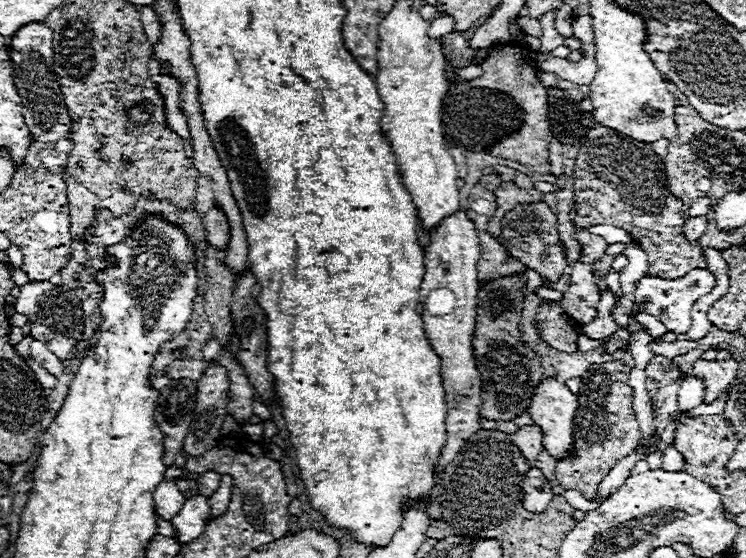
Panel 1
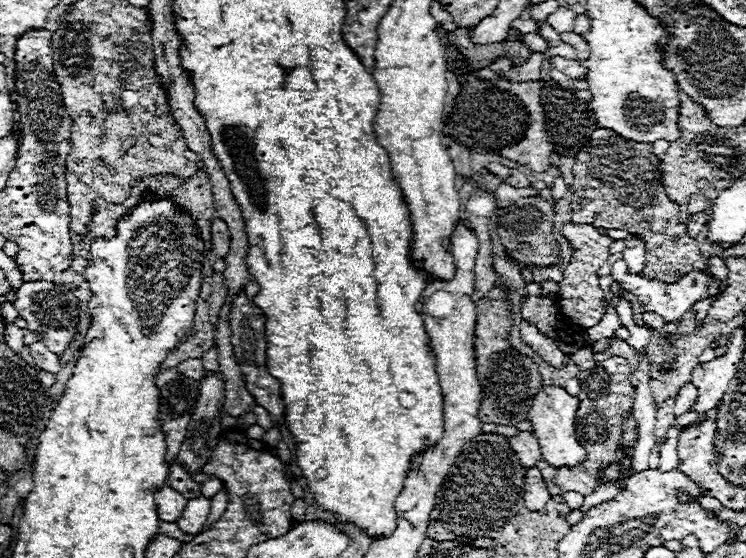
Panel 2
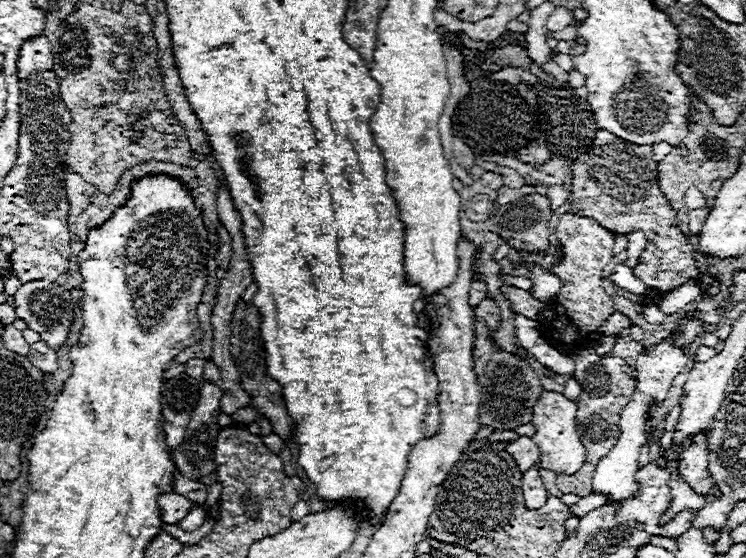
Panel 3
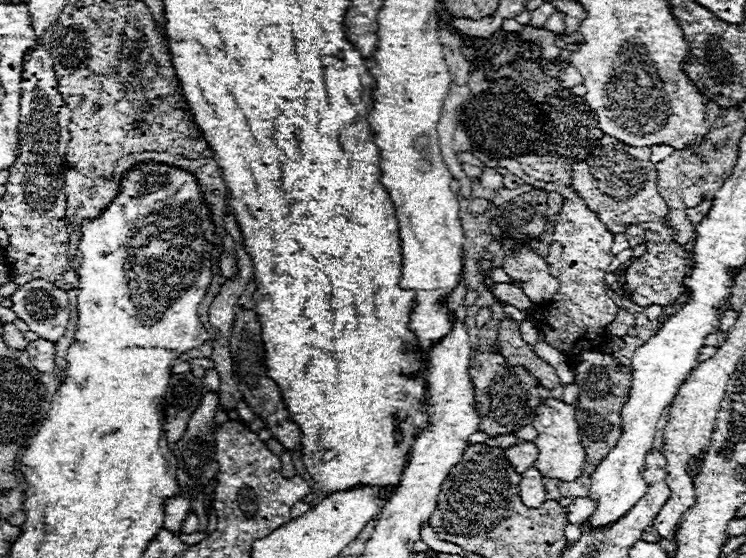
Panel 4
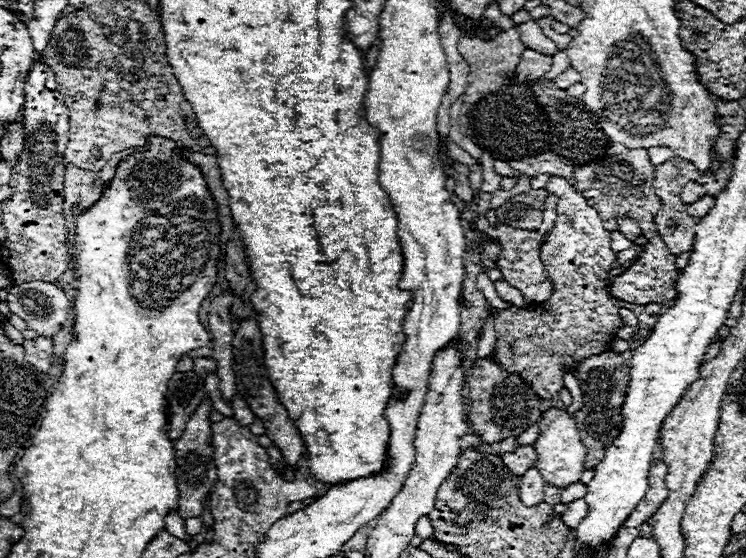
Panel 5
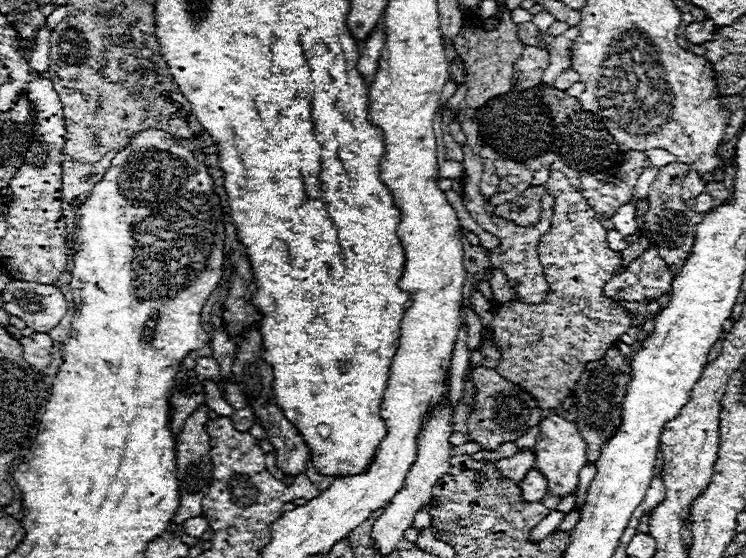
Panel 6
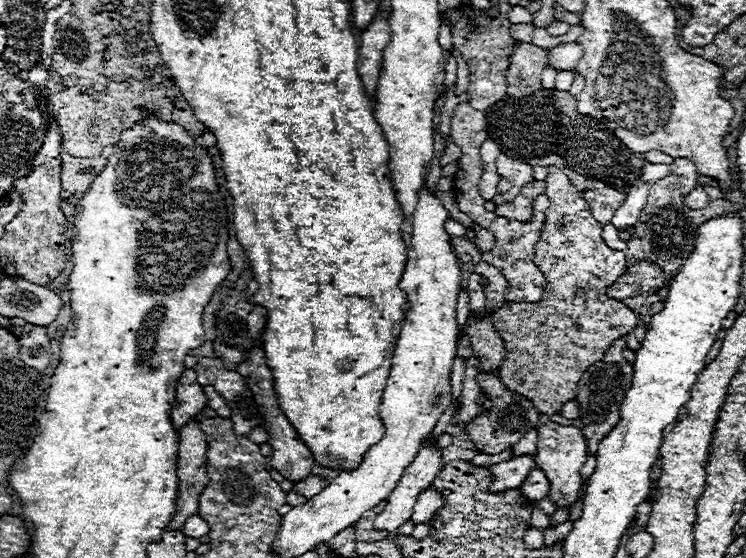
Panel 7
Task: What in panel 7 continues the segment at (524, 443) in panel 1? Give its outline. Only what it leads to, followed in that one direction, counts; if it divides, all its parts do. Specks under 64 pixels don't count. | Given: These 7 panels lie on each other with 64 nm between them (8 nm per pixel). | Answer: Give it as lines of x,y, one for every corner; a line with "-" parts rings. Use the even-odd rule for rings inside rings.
520,456
514,460
506,460
500,464
490,466
490,472
494,476
490,484
490,492
506,492
506,490
518,490
520,484
528,478
528,472
532,472
534,460
530,456

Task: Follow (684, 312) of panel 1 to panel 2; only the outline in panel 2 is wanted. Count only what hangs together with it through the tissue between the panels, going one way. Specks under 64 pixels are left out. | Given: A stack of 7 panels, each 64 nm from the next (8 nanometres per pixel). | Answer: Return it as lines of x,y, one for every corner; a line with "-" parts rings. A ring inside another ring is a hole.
623,259
616,261
612,265
611,275
626,292
630,292
630,294
634,294
638,298
644,312
658,312
666,322
678,322
682,318
682,314
688,312
692,308
692,304
700,300
700,296
706,292
706,286
708,286
708,276
702,274
702,272
692,272
692,274
680,278
676,284
650,282
650,280
638,276
638,274
630,274

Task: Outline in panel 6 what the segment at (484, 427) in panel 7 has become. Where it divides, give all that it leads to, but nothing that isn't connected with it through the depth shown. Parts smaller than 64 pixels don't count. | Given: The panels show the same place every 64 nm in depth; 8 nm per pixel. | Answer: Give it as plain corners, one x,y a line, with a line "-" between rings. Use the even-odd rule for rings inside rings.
478,366
472,370
472,382
478,390
478,396
476,408
468,418
468,436
482,450
498,450
500,444
514,442
524,436
528,428
540,424
542,410
538,408
536,400
528,392
522,392
522,388
504,380
496,370

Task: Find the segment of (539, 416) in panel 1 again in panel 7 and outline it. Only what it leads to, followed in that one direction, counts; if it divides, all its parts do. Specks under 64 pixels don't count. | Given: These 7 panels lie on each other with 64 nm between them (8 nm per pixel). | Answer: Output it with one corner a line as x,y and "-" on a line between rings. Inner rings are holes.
548,422
538,428
538,456
534,460
538,468
544,468
544,474
550,480
548,498
556,504
556,508
570,508
578,500
582,488
580,470
586,462
586,454
588,454
588,446
580,428
560,426
556,422

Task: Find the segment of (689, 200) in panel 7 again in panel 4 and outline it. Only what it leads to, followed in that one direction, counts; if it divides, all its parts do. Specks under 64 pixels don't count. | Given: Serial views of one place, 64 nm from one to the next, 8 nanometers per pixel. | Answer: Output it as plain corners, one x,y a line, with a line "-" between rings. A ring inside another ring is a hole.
704,198
704,200
702,200
702,204
698,204
698,206
694,206
694,208
688,208
688,210
686,210
688,220
692,220
692,224
694,224
694,226
698,226
698,224
702,222
702,218
708,214
708,210
710,210
710,208
712,208
712,200

